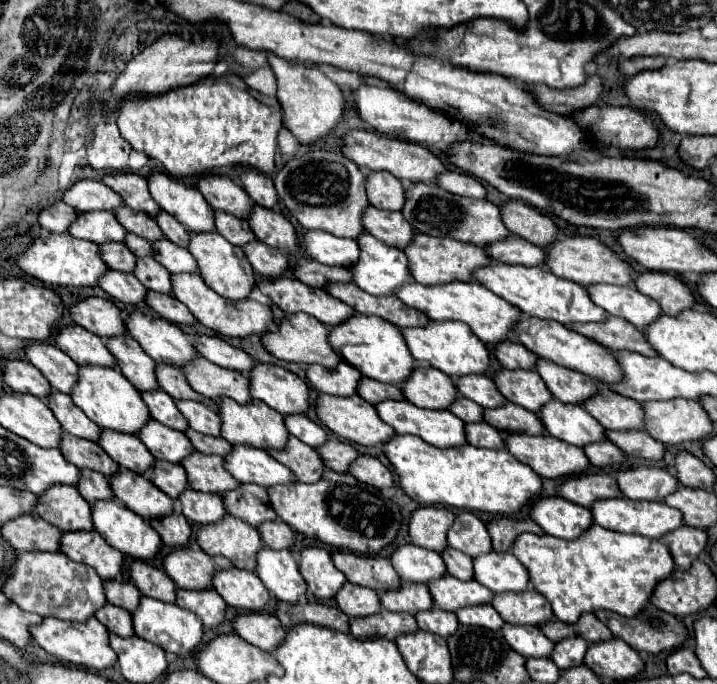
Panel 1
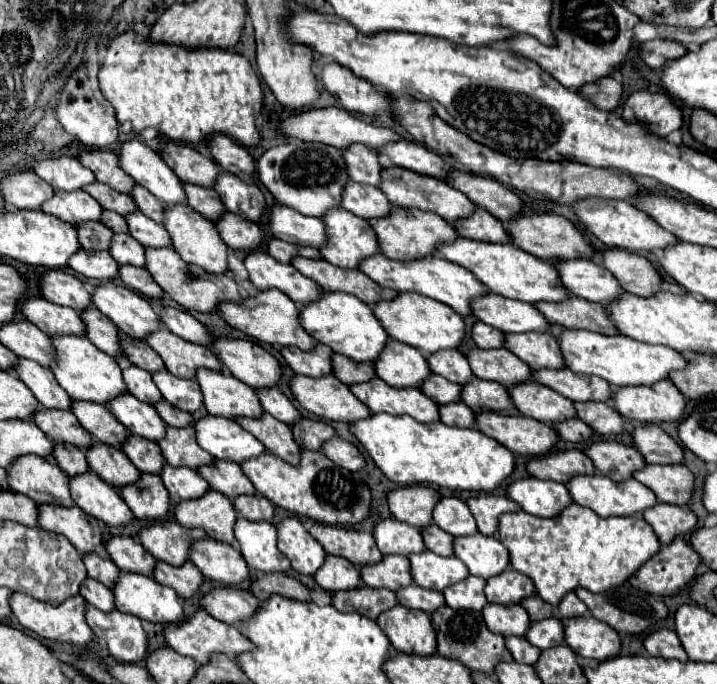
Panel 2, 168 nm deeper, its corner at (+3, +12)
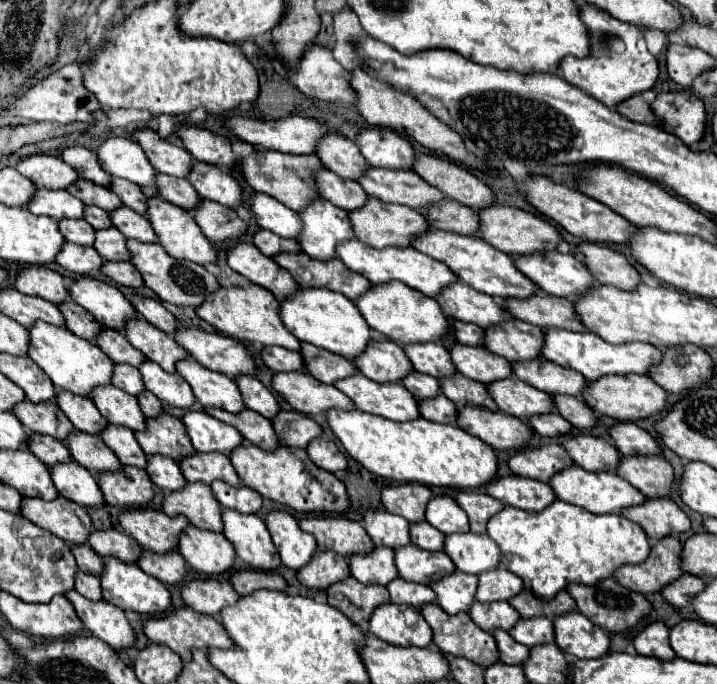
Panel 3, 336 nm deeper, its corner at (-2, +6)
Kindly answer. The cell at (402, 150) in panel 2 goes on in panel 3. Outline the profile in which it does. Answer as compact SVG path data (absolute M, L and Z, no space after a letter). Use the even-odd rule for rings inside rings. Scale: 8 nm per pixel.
M365 128L355 138L369 166L381 168L411 168L415 160L413 146L389 128Z

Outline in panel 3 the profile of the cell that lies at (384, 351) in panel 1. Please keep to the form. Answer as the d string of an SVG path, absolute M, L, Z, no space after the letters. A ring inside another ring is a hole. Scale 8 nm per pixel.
M299 288L289 298L279 302L279 316L285 328L313 346L325 348L343 358L359 356L369 342L369 326L363 322L357 306L339 292L327 288Z

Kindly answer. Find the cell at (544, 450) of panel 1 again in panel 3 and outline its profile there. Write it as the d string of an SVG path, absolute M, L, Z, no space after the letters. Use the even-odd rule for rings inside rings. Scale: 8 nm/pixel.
M463 406L457 410L457 426L481 438L495 450L519 450L533 434L523 420L511 414L473 406Z

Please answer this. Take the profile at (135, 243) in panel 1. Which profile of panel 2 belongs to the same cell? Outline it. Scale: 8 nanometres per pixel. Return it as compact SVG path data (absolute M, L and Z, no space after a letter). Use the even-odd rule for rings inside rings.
M106 210L106 212L102 214L102 222L104 222L108 228L112 228L116 234L128 234L126 218L124 218L124 216L120 216L120 214L116 214L116 212Z

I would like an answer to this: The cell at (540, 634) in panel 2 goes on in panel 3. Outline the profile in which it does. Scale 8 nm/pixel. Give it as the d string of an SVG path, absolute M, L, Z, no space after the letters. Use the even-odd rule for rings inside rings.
M543 616L519 618L519 622L509 630L509 634L527 648L537 644L549 644L553 642L553 622Z

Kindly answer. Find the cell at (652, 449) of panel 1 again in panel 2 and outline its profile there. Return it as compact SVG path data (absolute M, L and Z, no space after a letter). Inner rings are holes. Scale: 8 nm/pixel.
M576 404L578 418L586 422L592 430L596 430L602 436L622 434L624 432L624 420L622 416L610 406L610 404Z

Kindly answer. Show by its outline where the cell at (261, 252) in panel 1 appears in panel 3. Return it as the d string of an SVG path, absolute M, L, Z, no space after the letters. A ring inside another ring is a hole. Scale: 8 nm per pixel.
M201 198L199 204L195 204L195 208L189 212L211 242L237 240L247 230L245 222L235 214L233 208L221 206L219 202L211 202L207 198Z

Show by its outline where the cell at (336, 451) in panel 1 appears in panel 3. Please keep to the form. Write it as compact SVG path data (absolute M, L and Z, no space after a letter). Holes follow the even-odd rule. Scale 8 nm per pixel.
M289 410L289 412L285 412L285 416L287 416L287 432L285 432L285 436L279 436L279 444L291 446L291 448L305 448L309 440L313 440L321 434L319 424L311 418L307 418L305 414Z

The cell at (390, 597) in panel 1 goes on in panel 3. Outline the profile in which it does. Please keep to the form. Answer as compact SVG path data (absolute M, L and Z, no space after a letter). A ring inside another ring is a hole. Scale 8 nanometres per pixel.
M375 546L369 554L353 554L349 556L349 570L363 584L381 584L387 586L393 578L399 576L395 570L393 548Z

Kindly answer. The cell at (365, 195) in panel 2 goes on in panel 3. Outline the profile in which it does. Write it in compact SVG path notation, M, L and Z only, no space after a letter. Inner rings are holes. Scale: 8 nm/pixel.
M315 170L313 176L319 196L343 210L357 210L367 200L367 194L363 194L363 188L357 180L341 178L329 170Z

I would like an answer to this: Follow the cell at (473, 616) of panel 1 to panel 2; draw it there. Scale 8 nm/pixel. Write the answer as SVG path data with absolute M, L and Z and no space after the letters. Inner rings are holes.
M468 576L466 580L462 580L442 592L446 598L446 606L460 608L460 610L462 608L464 610L482 610L488 604L484 586L486 586L486 580L482 580L478 576Z

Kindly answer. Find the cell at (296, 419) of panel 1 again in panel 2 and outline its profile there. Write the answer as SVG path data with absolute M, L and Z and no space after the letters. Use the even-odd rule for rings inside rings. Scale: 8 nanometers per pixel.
M278 388L258 390L258 396L260 396L264 412L272 414L274 418L282 420L284 424L294 424L294 422L302 420L302 414L296 410L296 406Z

